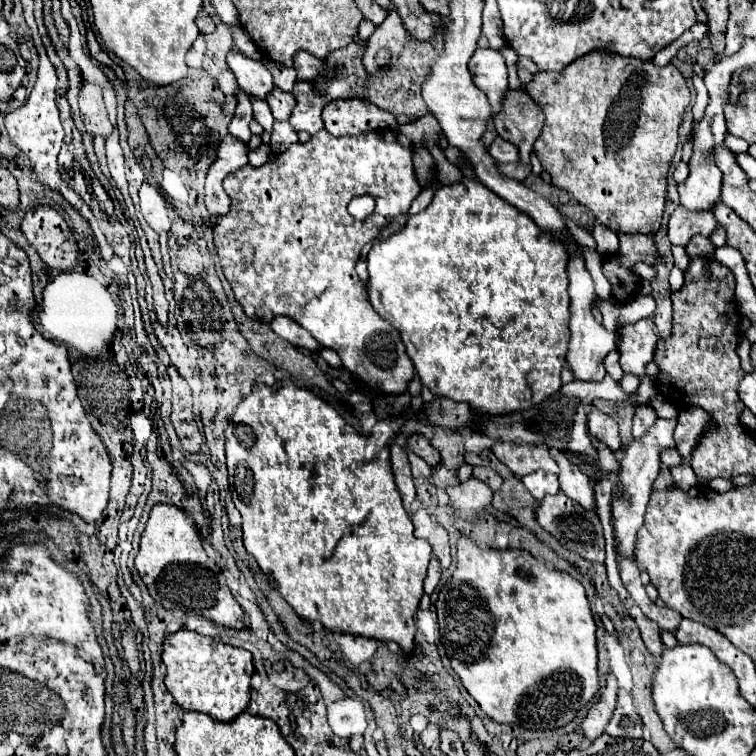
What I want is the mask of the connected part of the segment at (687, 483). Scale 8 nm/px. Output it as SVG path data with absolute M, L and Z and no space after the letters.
M688 463L670 467L670 473L672 473L672 477L674 477L674 487L690 489L690 487L694 487L694 485L698 483L698 481L696 481L696 475L692 473L692 467L690 467Z

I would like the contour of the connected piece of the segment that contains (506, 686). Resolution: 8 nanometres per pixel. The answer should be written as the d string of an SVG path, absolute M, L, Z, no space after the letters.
M468 537L458 539L458 563L452 579L442 587L438 601L436 601L436 613L438 613L438 625L440 625L440 637L444 651L452 663L452 669L462 679L462 685L466 691L474 697L474 701L480 705L480 709L496 723L502 725L520 725L522 729L532 731L552 731L558 727L568 725L582 707L586 707L600 691L600 679L598 679L598 647L596 647L596 621L590 611L590 603L586 599L584 587L580 581L576 581L572 575L564 571L550 571L546 569L544 561L532 557L528 551L520 549L482 549Z

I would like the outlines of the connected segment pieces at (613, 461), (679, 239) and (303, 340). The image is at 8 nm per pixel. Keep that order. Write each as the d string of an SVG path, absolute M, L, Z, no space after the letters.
M592 437L592 443L598 447L598 453L600 453L600 457L598 457L598 467L602 469L602 471L606 471L606 473L612 473L612 475L618 475L618 471L620 471L620 465L618 465L618 459L614 457L614 453L604 445L604 443L600 443L600 441L596 441L594 437Z
M678 205L668 221L668 239L674 245L686 247L690 237L704 235L708 237L716 227L716 219L710 211L688 211Z
M284 315L274 317L274 319L270 321L270 329L272 329L278 337L290 341L292 345L298 345L298 347L304 347L304 349L310 349L310 351L314 351L314 349L320 347L314 337L310 337L308 333L304 333L302 327L298 327L292 319L288 319L288 317L284 317Z

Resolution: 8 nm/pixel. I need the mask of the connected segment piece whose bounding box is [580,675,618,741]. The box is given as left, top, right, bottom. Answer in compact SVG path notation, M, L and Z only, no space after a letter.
M608 675L606 679L606 689L602 691L602 697L600 701L588 711L584 723L582 723L582 733L588 741L594 741L596 737L604 735L604 729L614 713L614 707L616 707L616 691L618 691L618 683L616 683L616 677L614 675Z

